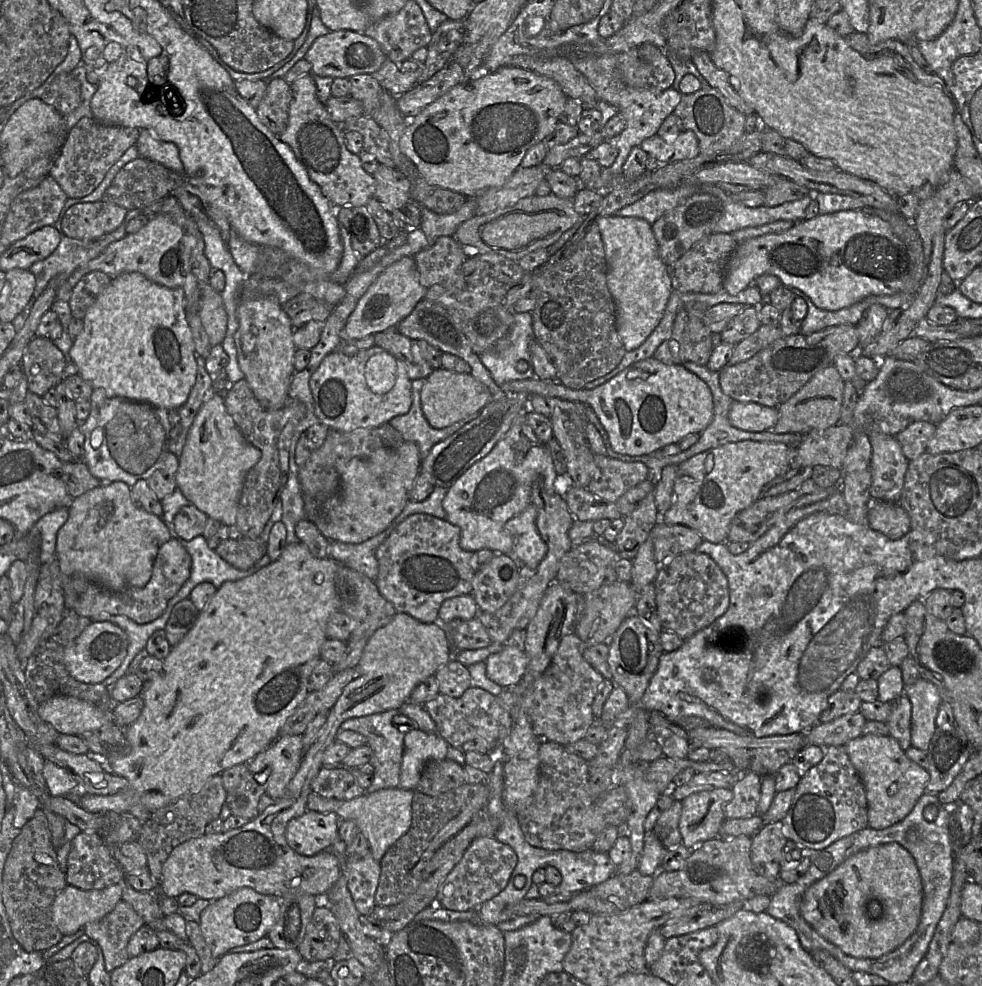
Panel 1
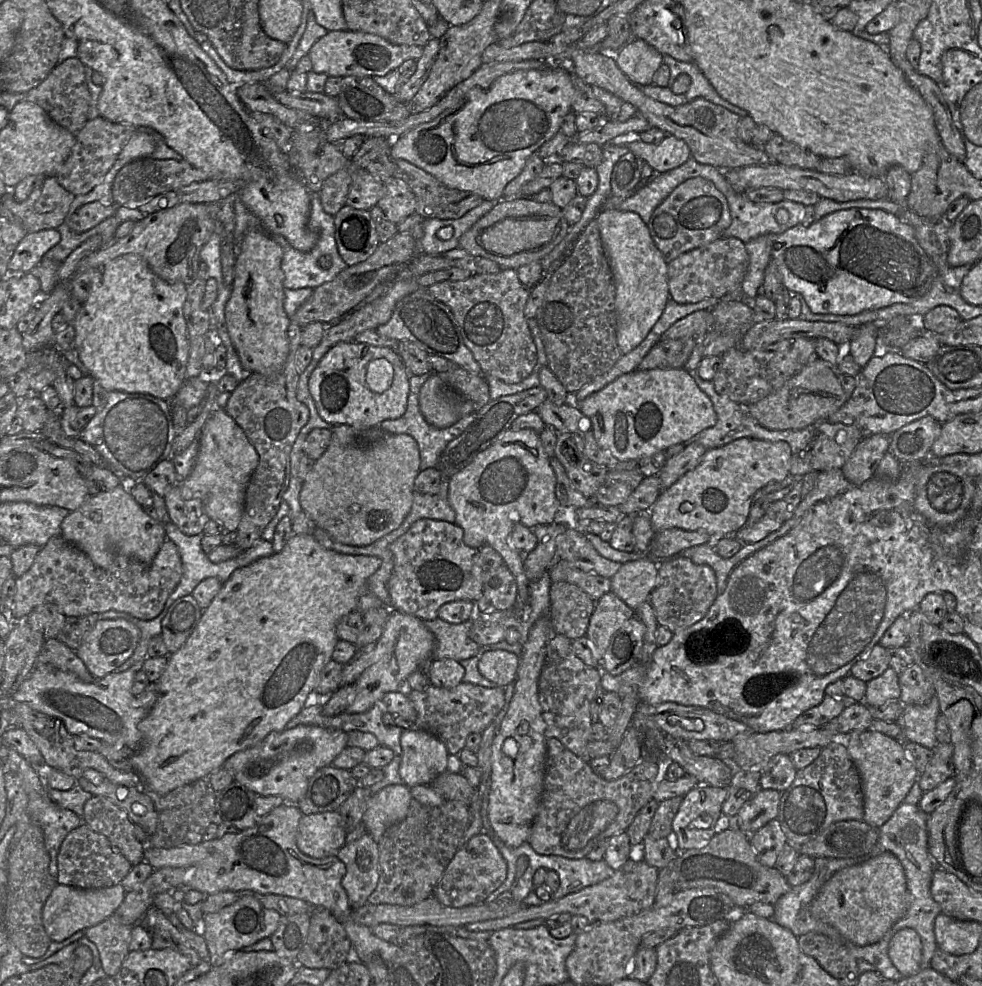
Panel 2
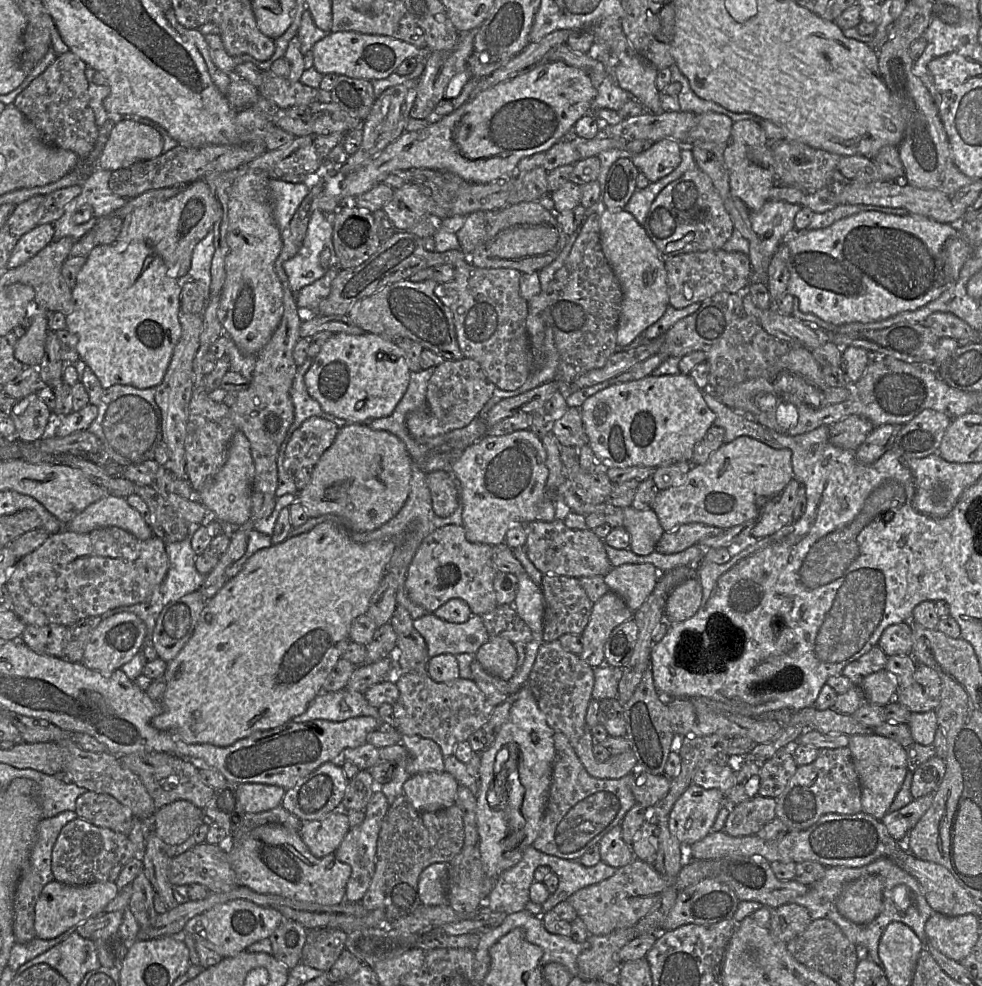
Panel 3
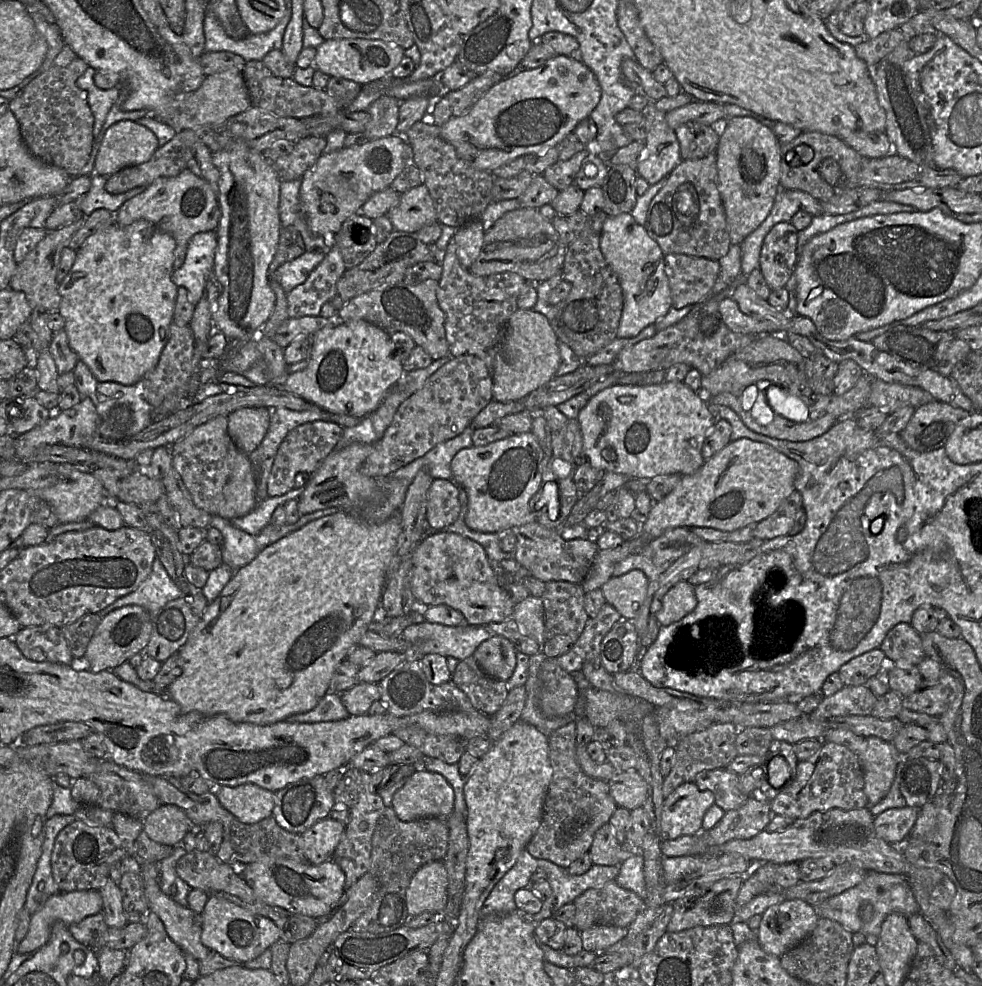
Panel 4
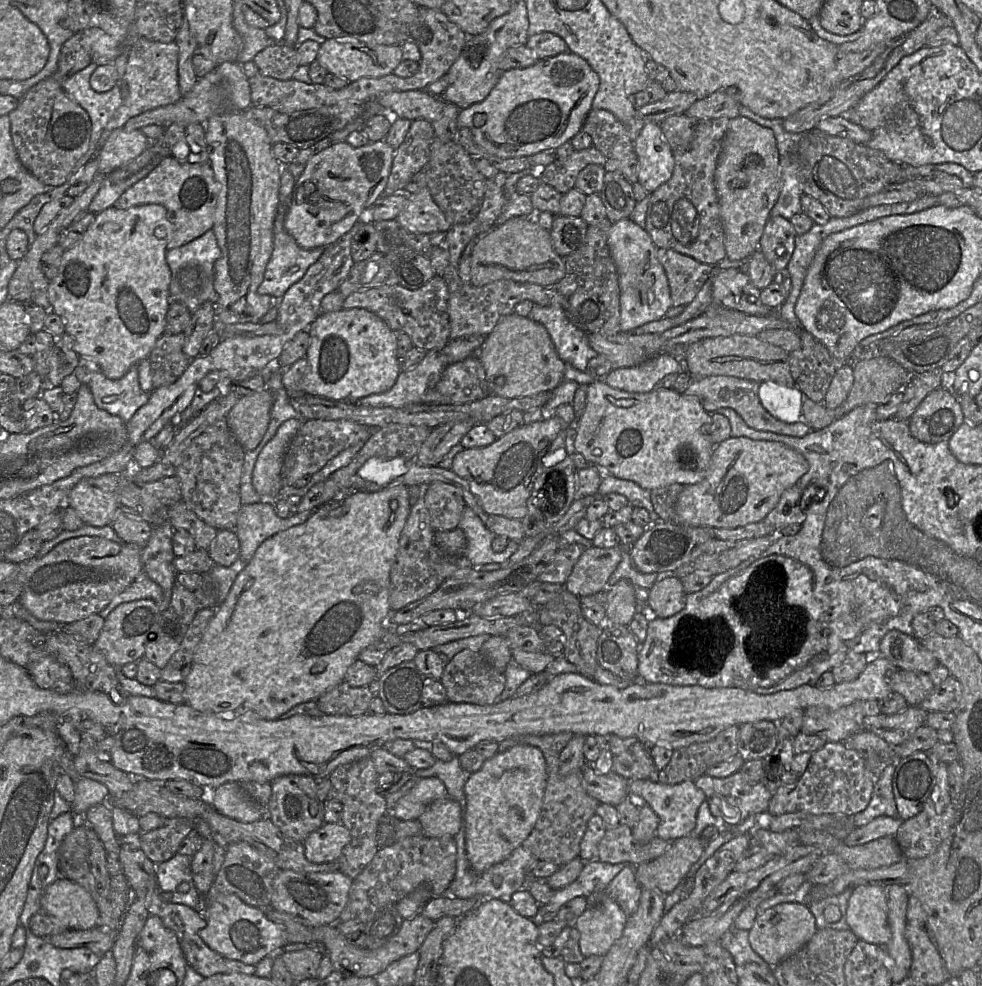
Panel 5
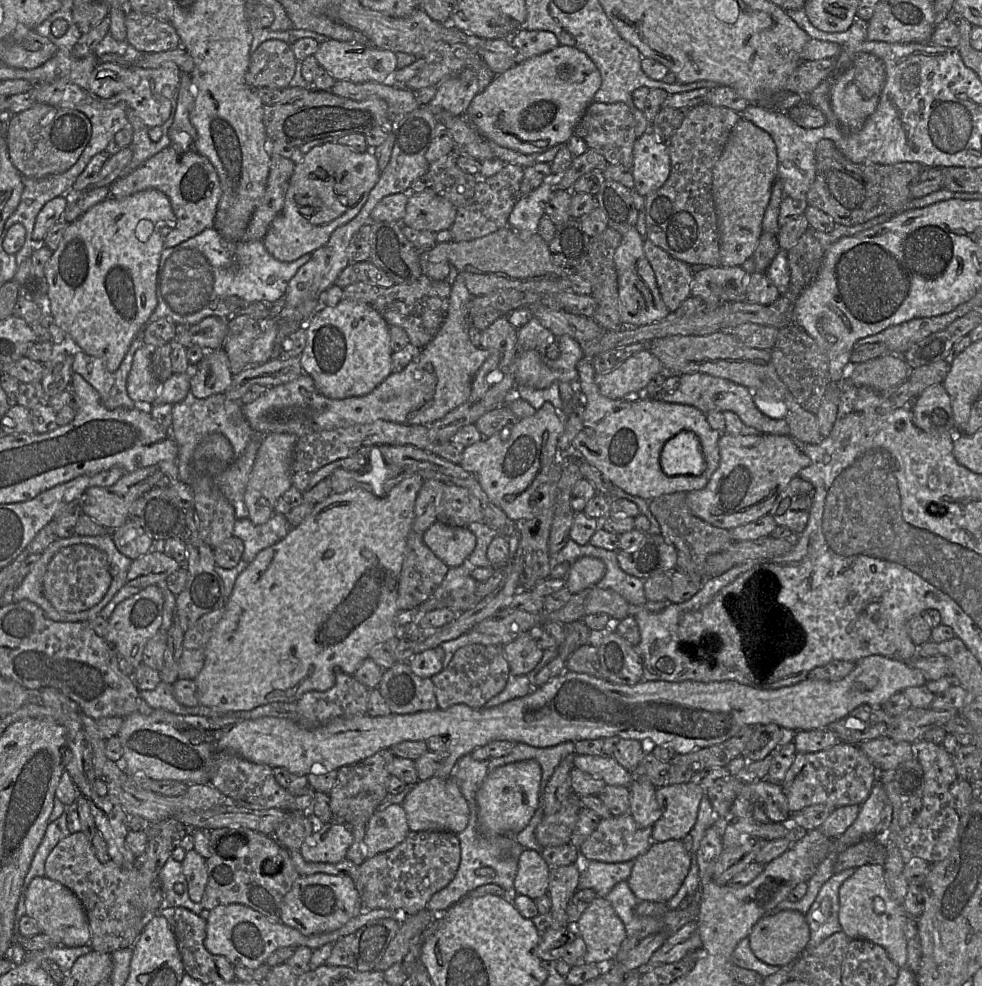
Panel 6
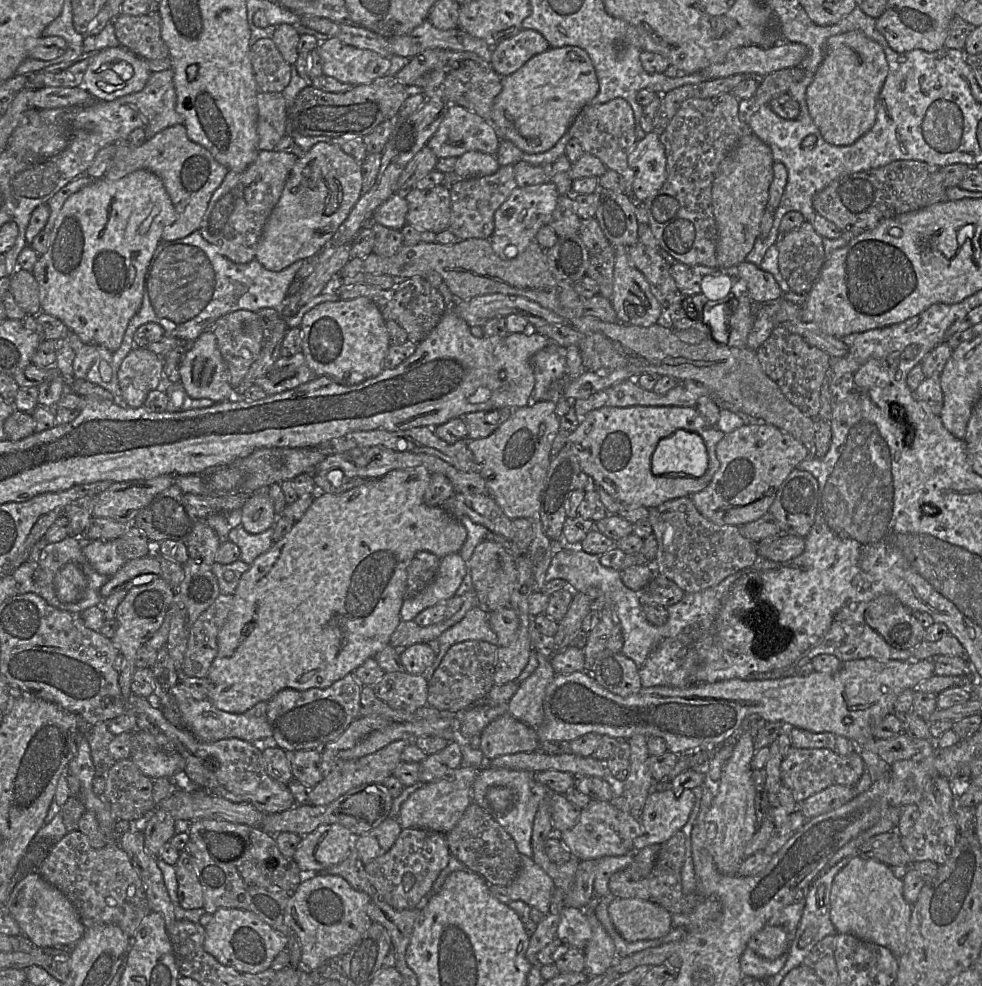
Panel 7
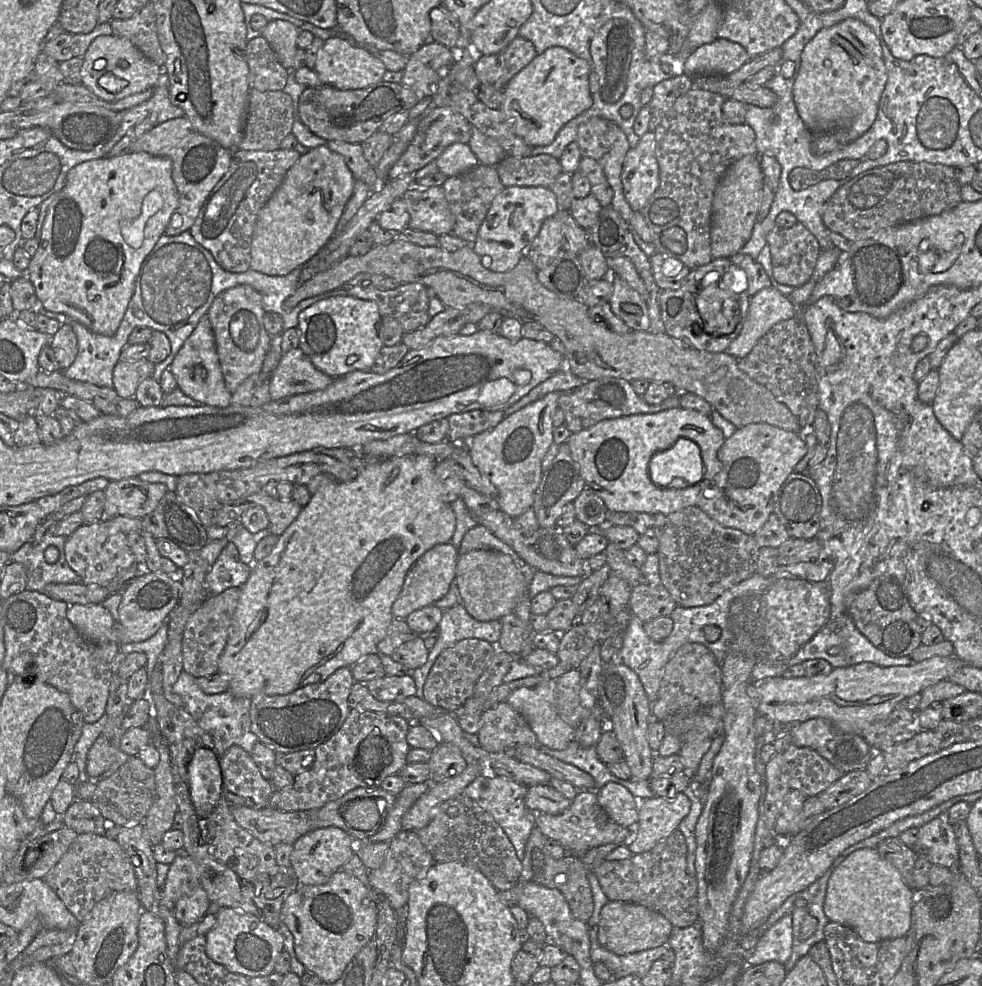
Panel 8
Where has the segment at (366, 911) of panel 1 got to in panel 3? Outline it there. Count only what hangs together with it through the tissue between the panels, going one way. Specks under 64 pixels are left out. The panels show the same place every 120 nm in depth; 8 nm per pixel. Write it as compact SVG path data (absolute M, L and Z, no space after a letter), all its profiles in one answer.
M376 787L366 808L364 820L361 824L350 828L342 843L335 851L335 858L351 867L351 875L346 885L345 900L359 903L367 892L375 872L377 839L381 823L389 808L389 802L381 790Z

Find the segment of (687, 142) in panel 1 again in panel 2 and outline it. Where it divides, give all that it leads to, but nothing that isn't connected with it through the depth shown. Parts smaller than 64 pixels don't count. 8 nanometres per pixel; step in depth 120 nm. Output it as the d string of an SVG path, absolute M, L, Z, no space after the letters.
M667 134L657 145L644 143L640 140L627 145L629 151L649 164L655 173L665 173L684 164L691 151L685 141Z

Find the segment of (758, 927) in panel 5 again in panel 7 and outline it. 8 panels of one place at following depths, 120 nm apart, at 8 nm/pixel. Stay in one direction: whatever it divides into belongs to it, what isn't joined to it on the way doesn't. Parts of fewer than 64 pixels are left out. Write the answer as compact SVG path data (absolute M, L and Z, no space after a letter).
M765 925L747 942L747 947L762 958L774 960L788 953L790 943L787 931L782 926Z

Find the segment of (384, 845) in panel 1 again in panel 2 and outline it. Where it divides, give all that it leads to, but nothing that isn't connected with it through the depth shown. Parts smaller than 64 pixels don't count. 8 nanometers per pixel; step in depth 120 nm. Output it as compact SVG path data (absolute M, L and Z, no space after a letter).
M405 784L389 785L372 794L362 822L377 844L389 827L405 819L411 799L410 788Z

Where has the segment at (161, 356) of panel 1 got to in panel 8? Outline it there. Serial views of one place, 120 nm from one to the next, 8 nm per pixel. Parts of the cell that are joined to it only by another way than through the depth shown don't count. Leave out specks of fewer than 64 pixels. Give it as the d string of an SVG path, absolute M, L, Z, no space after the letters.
M128 152L114 157L102 157L78 164L68 171L64 187L58 193L52 194L55 195L55 200L48 209L42 225L39 247L31 257L27 269L27 277L34 285L36 296L42 307L51 312L66 314L94 333L104 336L115 334L134 293L139 270L159 237L164 234L171 216L178 207L178 193L171 173L172 162L169 158L153 156L145 152Z

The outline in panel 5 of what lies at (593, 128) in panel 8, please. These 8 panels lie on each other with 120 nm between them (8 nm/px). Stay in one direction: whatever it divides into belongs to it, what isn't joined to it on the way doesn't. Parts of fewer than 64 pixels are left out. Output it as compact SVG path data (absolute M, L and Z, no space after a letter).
M592 109L581 131L592 139L592 146L607 159L621 159L634 151L627 128L610 111Z

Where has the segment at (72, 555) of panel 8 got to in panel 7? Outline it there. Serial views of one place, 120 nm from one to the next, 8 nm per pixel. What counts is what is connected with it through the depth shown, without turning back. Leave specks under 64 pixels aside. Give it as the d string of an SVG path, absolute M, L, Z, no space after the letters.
M86 540L82 552L91 567L107 577L112 577L127 562L115 540Z

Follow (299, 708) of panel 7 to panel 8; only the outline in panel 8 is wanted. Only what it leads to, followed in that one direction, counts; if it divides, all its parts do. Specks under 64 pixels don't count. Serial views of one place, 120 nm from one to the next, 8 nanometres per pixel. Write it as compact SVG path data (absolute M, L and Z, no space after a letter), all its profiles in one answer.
M350 667L337 669L325 681L308 684L286 695L256 695L251 698L250 730L258 737L259 742L269 746L276 753L290 753L315 749L334 736L345 722L350 708L348 697L355 682Z

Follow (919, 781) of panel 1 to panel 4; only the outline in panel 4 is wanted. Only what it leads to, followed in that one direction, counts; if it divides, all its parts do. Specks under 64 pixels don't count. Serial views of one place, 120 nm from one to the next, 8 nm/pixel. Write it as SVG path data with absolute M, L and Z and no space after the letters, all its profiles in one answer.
M868 737L865 738L864 750L858 753L858 757L864 777L864 793L869 805L874 805L888 794L900 755L892 742Z

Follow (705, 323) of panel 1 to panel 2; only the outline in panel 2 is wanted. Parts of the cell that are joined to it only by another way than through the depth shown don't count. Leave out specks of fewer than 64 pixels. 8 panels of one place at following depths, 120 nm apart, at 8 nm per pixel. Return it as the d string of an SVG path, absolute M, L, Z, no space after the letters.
M693 337L660 340L643 358L637 369L684 367L696 344L697 340Z

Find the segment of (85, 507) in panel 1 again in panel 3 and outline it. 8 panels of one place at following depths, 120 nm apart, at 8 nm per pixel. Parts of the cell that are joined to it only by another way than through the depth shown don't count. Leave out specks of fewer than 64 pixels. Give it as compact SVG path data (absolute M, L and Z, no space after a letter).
M106 495L87 506L72 520L64 524L66 530L88 533L106 527L120 528L139 540L153 537L153 531L141 514L123 497Z

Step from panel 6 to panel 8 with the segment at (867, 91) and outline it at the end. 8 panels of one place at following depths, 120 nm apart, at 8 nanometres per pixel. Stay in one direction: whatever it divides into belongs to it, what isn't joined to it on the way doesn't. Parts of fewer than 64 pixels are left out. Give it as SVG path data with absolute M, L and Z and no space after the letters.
M847 18L819 30L804 47L793 84L793 100L811 132L847 129L852 142L875 121L886 82L887 70L877 36L860 20Z

